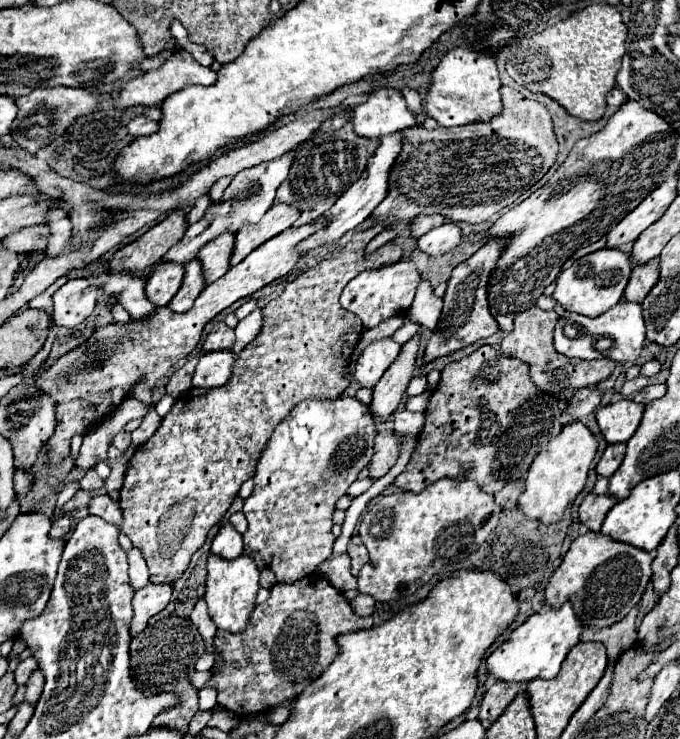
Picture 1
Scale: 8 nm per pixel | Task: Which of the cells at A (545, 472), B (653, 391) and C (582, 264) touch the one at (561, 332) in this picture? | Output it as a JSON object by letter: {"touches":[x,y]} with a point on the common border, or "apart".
{"A":"apart","B":"apart","C":{"touches":[592,316]}}

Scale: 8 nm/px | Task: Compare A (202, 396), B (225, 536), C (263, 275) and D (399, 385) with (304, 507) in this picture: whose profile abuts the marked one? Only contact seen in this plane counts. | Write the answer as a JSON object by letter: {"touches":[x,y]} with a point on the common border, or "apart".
{"A":{"touches":[282,420]},"B":{"touches":[243,543]},"C":"apart","D":{"touches":[371,411]}}

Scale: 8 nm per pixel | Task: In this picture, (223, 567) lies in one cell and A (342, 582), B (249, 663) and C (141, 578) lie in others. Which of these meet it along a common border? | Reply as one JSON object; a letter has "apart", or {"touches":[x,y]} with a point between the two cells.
{"A":"apart","B":{"touches":[244,628]},"C":"apart"}

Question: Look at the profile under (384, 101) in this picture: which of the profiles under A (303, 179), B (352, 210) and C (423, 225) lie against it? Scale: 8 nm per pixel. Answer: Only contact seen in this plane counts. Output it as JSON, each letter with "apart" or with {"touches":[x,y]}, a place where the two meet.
{"A":{"touches":[361,135]},"B":{"touches":[390,133]},"C":"apart"}

